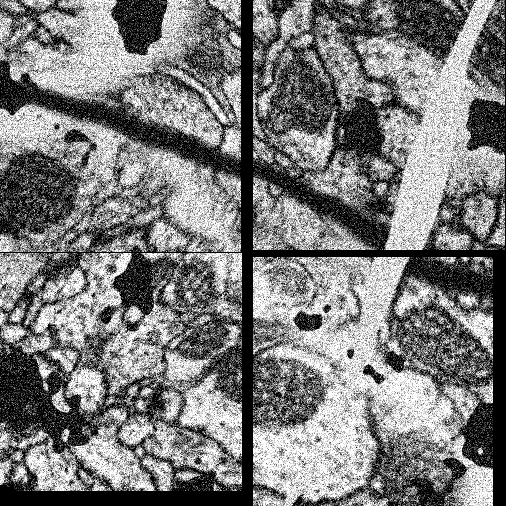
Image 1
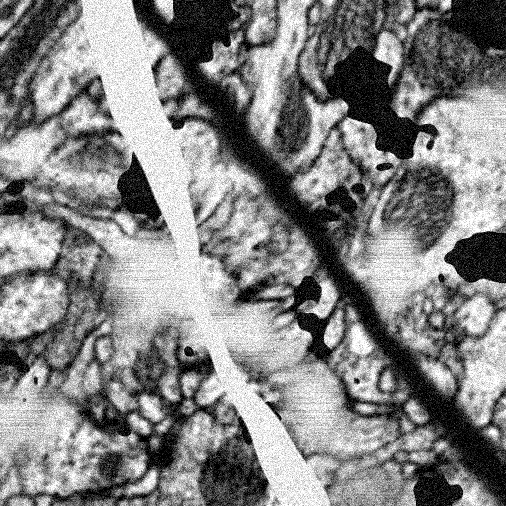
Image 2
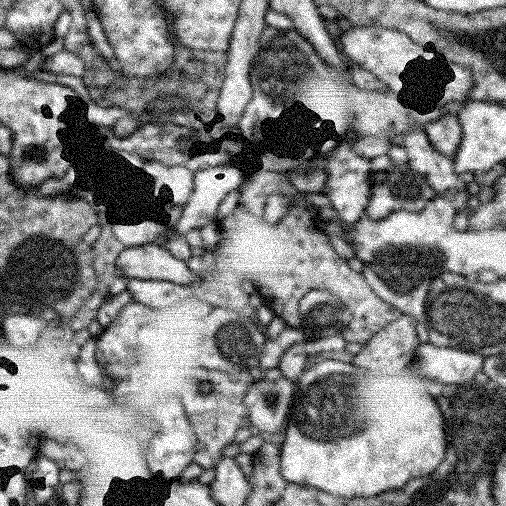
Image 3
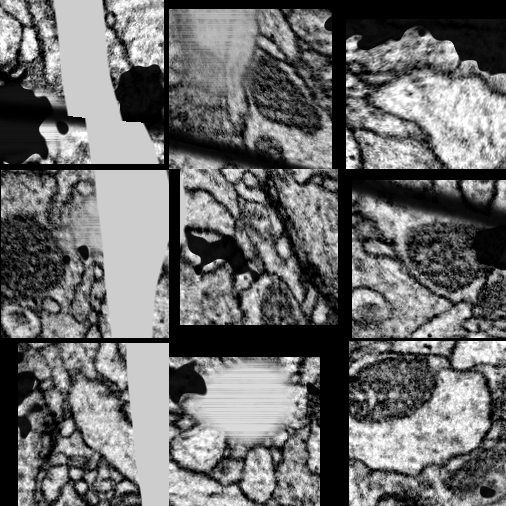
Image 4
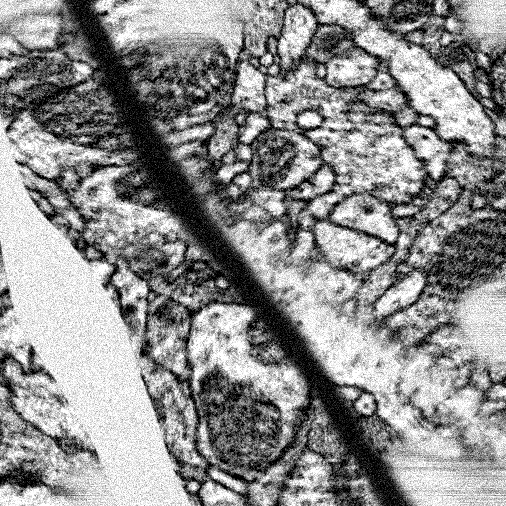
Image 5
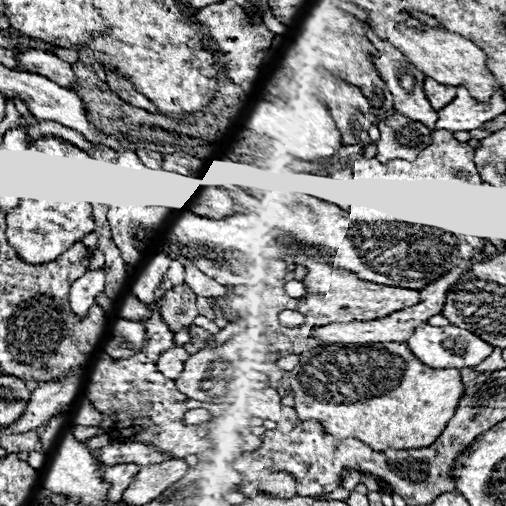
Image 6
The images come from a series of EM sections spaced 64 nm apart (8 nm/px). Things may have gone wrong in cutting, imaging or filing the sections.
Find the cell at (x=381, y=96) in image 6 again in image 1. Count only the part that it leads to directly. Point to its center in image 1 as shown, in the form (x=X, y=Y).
(x=400, y=138)

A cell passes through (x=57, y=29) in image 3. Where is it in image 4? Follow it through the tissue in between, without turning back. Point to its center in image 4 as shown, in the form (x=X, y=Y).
(x=31, y=49)

